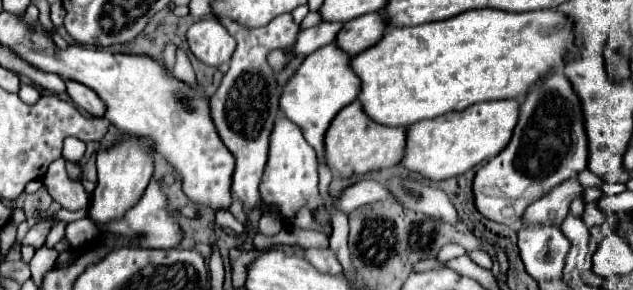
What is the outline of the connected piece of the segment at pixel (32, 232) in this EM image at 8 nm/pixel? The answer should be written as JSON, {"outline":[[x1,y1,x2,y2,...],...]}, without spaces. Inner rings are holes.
{"outline":[[49,221,49,223,37,223,35,227,29,229,29,233,21,241,21,245,33,245,35,249,41,247,45,243,45,237,47,237,47,233,49,233,51,227,53,227,53,221]]}

